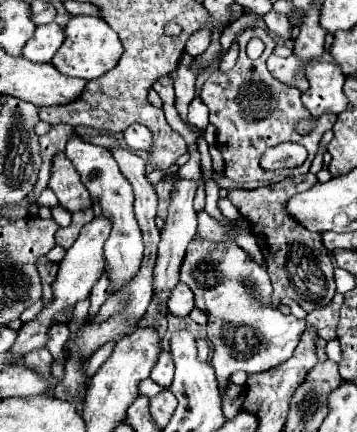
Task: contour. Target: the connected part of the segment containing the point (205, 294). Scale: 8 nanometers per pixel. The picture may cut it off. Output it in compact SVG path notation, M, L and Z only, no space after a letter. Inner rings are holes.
M192 240L180 268L180 280L194 292L196 308L208 316L206 330L214 346L212 366L222 395L234 372L244 370L254 374L288 360L306 330L306 320L270 308L272 286L268 272L234 242L216 244Z

